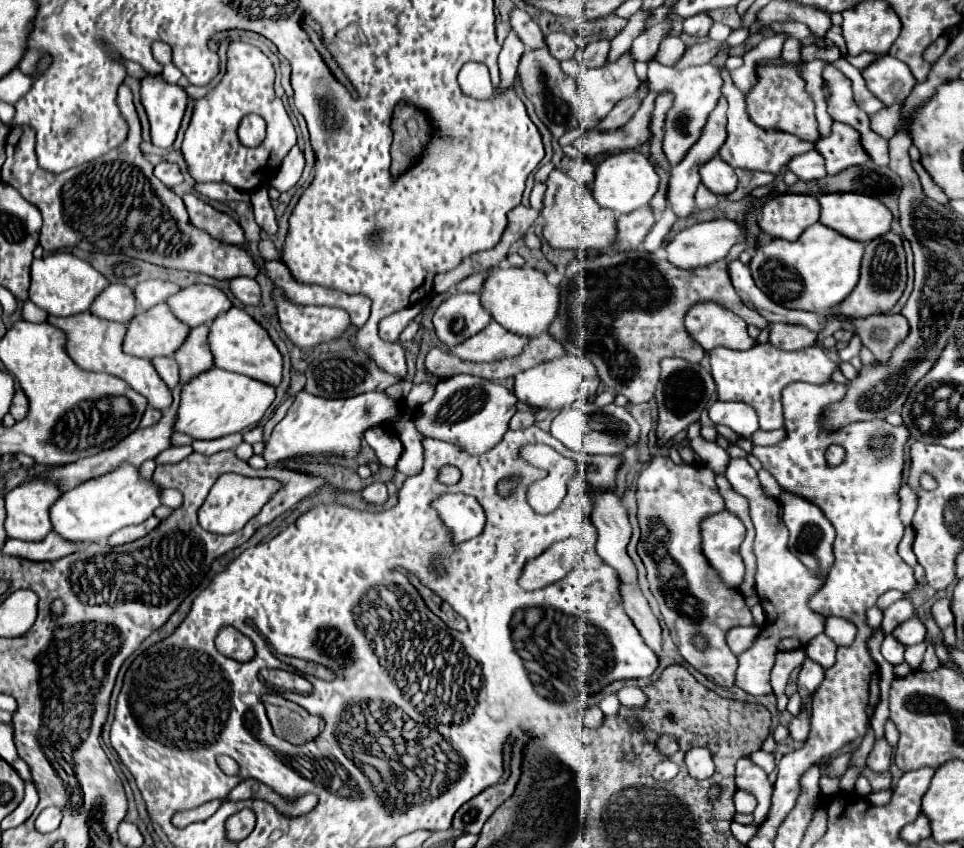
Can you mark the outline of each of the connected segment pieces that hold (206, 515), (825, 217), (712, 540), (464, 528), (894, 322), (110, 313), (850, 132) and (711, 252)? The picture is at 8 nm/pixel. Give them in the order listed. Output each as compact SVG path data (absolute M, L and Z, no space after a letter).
M222 474L212 486L208 498L200 508L200 526L204 530L220 535L241 530L268 502L272 494L276 494L284 484L274 478L248 478L242 474Z
M856 192L822 194L822 196L818 196L818 202L820 202L820 224L824 224L852 240L868 242L890 230L892 214L888 212L888 208L884 208L884 204L880 204L878 200L874 200L870 196L856 194Z
M722 510L702 520L702 552L716 568L718 576L732 588L738 588L744 580L744 562L740 556L740 544L746 536L742 520Z
M446 494L434 504L438 516L452 530L456 542L470 540L478 536L486 524L486 514L480 502L468 494Z
M880 314L860 320L852 320L862 344L878 358L880 364L888 364L892 352L910 332L910 324L902 314Z
M110 284L90 306L90 312L98 318L128 324L136 314L136 300L128 286L124 284Z
M834 122L830 136L816 142L816 150L826 160L828 174L836 174L848 166L864 164L870 160L860 144L860 132L848 124Z
M726 218L700 222L700 224L694 224L690 228L684 228L682 232L678 232L674 236L674 240L668 242L666 254L668 254L668 260L678 268L684 268L684 270L704 268L704 266L710 266L710 264L726 258L730 248L740 240L742 234L744 234L744 228L738 222L732 222Z

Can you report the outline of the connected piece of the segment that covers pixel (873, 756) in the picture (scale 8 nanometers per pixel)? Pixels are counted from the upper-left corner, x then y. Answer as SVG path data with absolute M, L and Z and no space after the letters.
M878 738L870 754L866 756L866 766L872 768L874 772L884 772L890 766L890 756L892 756L892 746L888 744L886 738Z

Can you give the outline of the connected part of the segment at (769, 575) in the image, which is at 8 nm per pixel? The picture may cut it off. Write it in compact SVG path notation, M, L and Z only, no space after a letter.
M732 458L728 468L726 468L726 480L732 484L732 488L746 496L749 504L749 514L756 528L756 540L754 540L754 554L758 560L758 570L756 570L756 594L760 598L760 604L766 612L766 624L752 644L750 650L738 656L738 670L736 670L736 686L742 688L744 692L752 696L760 694L772 694L770 686L770 672L774 666L774 656L780 650L792 650L792 648L802 648L806 646L814 636L824 632L826 618L810 608L810 598L812 594L822 588L820 580L812 576L792 556L788 550L788 528L782 522L782 512L780 512L780 502L764 496L764 490L758 482L757 471L748 464L746 458Z

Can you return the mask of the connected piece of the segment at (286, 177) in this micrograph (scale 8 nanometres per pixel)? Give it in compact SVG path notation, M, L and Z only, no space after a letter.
M294 146L282 161L276 176L271 181L271 186L280 192L290 190L300 180L302 168L304 168L304 154L298 146Z

